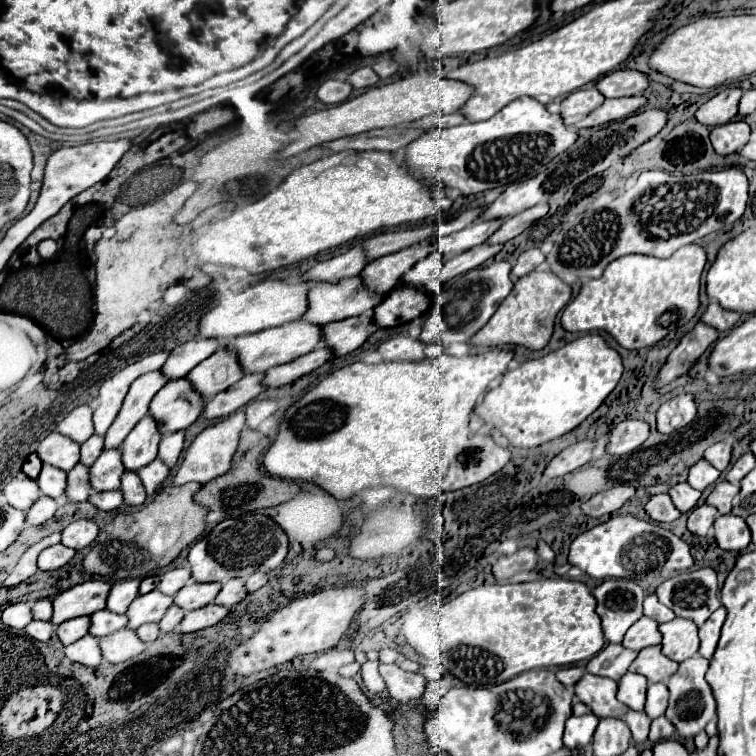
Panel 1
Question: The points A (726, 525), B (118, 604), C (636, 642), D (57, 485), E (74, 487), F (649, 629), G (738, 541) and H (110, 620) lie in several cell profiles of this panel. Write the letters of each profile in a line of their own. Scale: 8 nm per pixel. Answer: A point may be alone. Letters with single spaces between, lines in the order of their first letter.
A G
B
C F
D
E
H

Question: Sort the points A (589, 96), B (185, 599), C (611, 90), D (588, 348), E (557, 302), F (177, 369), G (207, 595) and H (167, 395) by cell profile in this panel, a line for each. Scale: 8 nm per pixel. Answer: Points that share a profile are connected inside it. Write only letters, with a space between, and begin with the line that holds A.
A
B G
C
D
E
F
H

